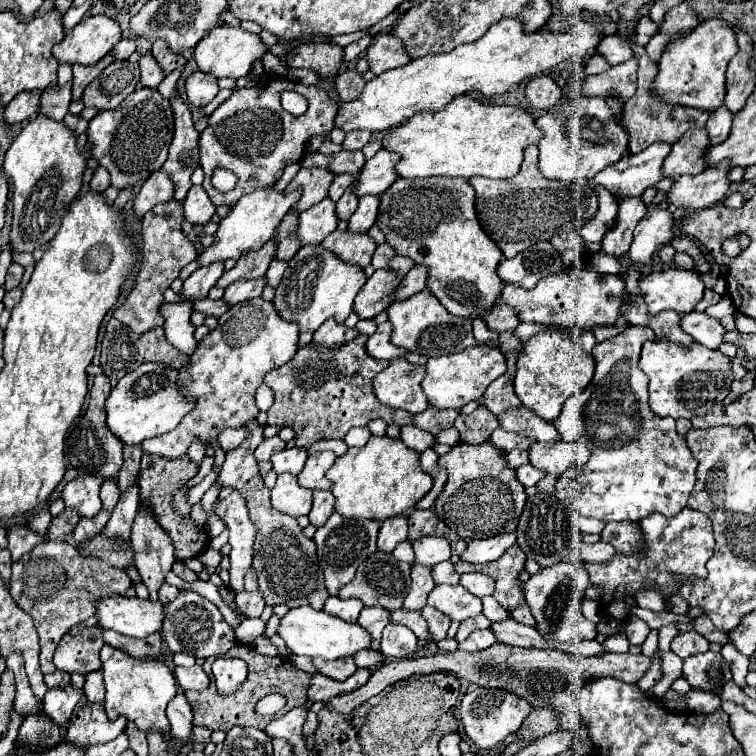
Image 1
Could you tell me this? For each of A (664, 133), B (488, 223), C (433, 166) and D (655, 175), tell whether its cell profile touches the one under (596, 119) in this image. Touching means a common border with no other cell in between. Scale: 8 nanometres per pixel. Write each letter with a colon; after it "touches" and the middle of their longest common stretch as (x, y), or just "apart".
A: touches (628, 142)
B: touches (551, 178)
C: touches (541, 129)
D: touches (607, 166)

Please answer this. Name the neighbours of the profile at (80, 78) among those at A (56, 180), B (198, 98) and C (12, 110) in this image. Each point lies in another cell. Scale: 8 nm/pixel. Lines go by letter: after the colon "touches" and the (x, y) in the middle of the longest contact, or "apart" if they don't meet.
A: apart
B: apart
C: apart

